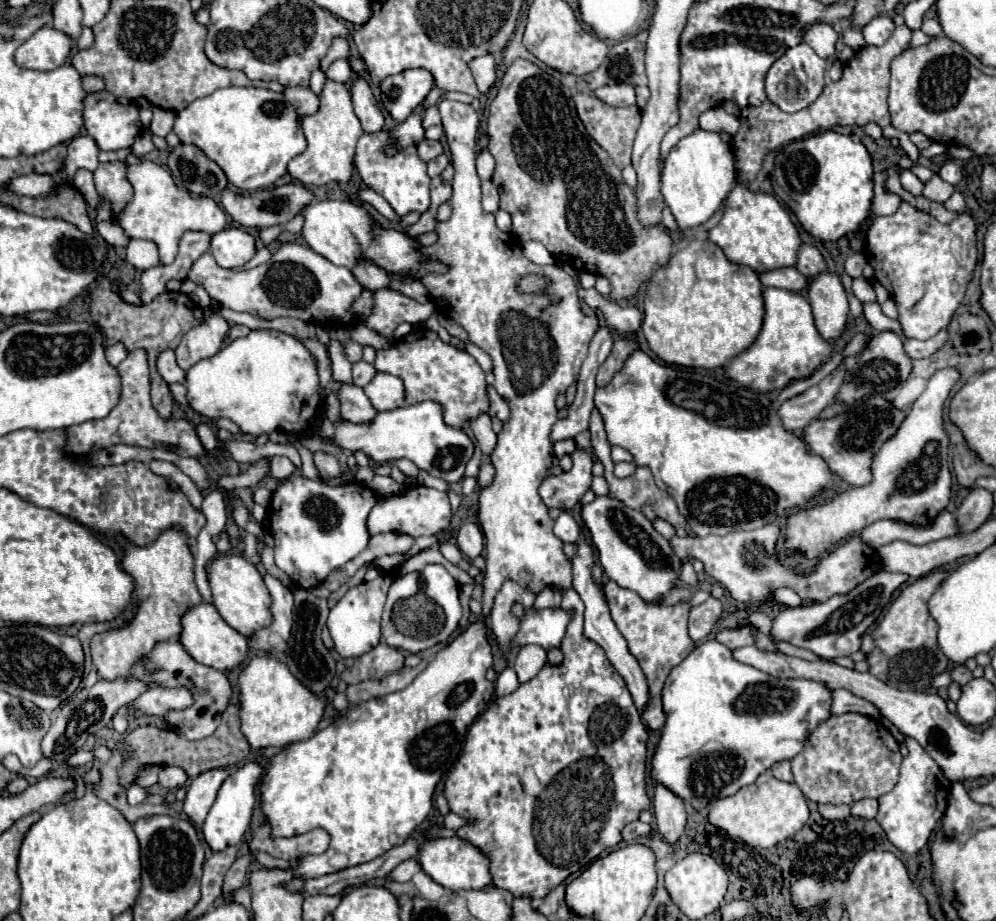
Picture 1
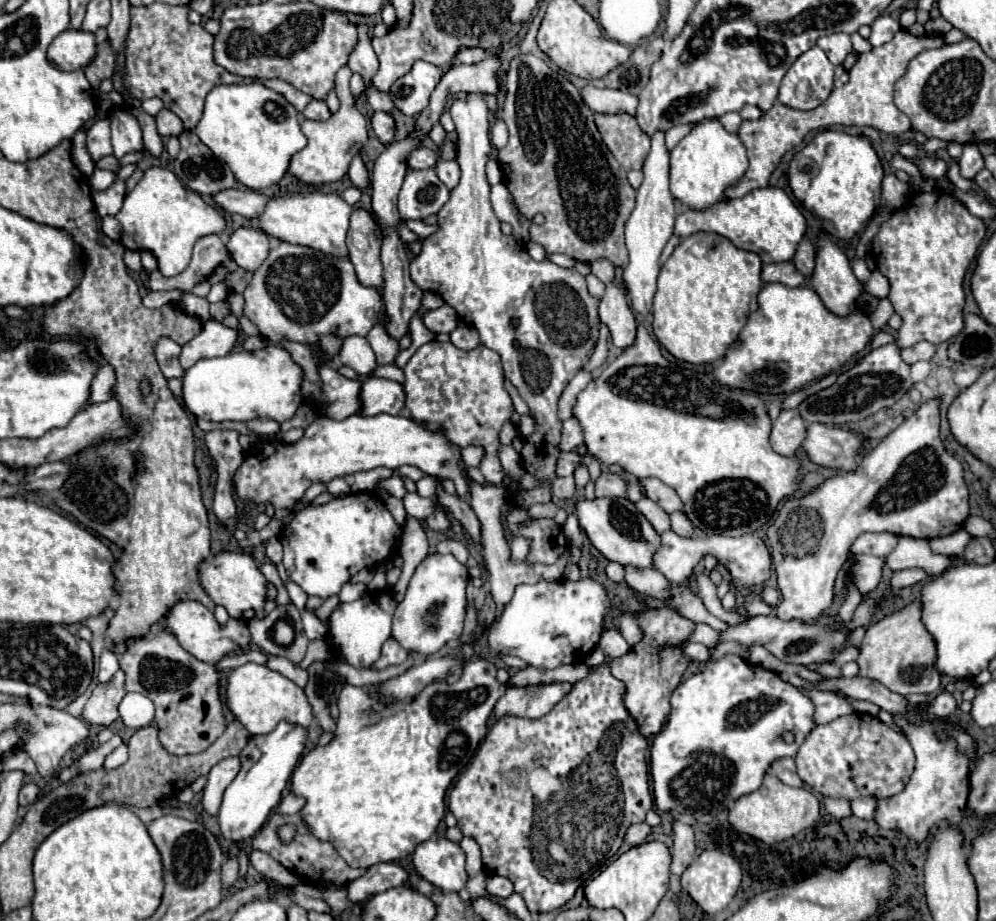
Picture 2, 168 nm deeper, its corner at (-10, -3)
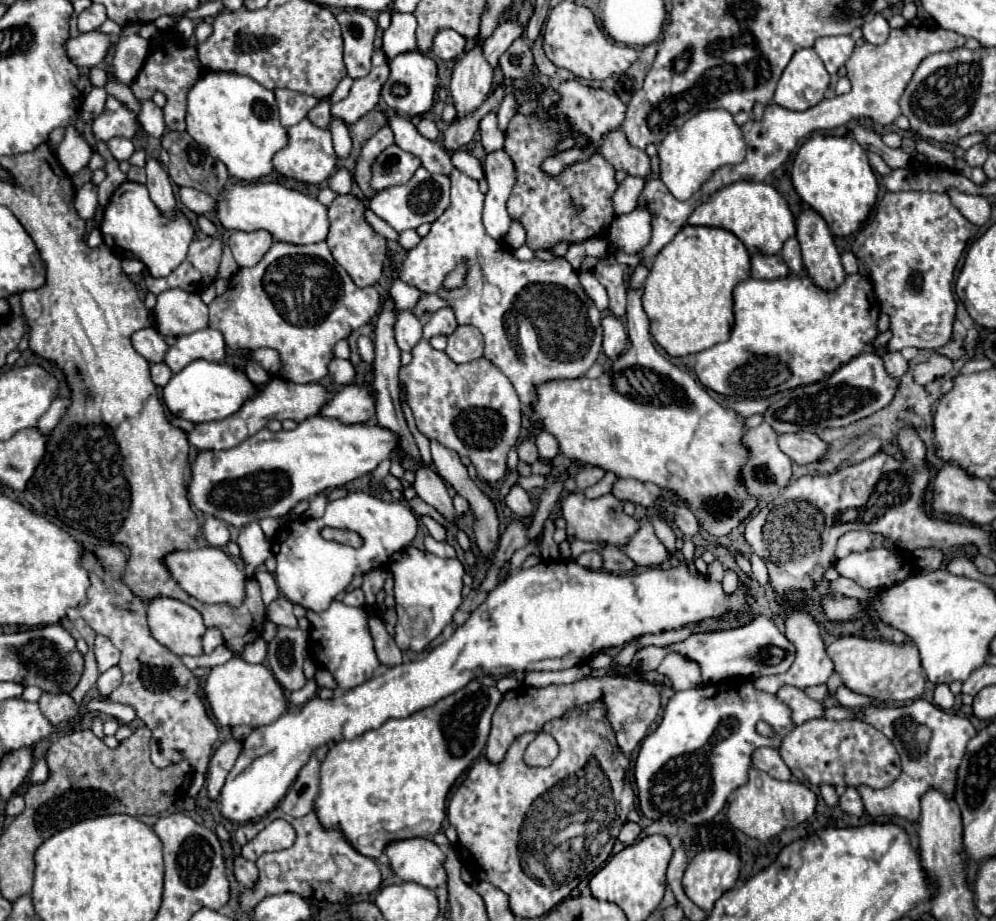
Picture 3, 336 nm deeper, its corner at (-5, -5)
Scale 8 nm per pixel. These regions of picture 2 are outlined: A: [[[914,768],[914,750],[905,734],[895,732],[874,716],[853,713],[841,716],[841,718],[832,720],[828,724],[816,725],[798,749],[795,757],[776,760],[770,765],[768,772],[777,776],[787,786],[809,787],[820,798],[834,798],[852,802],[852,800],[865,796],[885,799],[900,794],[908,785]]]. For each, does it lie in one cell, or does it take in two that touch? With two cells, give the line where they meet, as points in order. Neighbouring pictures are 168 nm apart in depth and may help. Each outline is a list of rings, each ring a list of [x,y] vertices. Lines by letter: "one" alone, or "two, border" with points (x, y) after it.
A: two, border (794, 757), (797, 775), (804, 785)

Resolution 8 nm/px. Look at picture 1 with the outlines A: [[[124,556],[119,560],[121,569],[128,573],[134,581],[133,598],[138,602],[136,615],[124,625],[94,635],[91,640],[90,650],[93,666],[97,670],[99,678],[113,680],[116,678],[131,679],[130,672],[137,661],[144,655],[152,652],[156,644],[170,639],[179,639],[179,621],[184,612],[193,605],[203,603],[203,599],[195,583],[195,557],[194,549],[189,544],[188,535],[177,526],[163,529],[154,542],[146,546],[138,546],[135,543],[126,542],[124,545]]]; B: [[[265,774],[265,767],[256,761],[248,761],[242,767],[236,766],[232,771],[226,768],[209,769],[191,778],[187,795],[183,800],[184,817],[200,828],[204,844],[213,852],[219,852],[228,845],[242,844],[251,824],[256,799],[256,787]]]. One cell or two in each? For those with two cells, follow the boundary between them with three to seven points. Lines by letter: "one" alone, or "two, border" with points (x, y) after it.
A: one
B: two, border (229, 772), (217, 790), (215, 799), (209, 807), (202, 825), (199, 827)

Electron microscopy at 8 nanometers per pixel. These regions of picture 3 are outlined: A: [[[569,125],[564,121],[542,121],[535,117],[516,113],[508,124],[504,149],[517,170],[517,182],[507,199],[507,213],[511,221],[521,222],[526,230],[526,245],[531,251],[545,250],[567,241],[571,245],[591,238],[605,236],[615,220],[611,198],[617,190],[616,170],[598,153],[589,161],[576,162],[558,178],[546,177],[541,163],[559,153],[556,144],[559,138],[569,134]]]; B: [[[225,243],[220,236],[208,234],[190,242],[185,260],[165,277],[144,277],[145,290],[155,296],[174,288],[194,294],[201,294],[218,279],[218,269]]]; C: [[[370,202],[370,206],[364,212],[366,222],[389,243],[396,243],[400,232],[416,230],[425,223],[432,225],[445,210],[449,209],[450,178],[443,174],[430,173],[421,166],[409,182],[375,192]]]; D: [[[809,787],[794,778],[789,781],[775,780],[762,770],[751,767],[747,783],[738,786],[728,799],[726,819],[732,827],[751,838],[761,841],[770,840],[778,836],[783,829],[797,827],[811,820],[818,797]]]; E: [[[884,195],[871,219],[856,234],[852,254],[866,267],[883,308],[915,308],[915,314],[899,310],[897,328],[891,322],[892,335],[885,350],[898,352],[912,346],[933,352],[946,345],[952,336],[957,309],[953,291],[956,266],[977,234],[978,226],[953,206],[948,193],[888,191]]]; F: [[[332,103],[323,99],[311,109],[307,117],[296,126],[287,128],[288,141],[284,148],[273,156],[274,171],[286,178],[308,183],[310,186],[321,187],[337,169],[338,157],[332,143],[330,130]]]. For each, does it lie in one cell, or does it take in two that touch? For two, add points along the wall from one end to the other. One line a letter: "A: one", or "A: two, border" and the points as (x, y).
A: one
B: one
C: two, border (368, 208), (378, 217), (384, 219), (398, 233)
D: one
E: one
F: two, border (306, 118), (315, 125), (327, 129)

